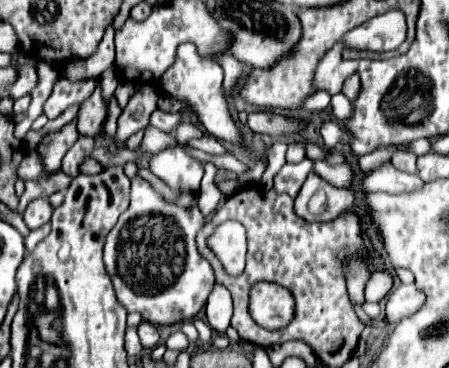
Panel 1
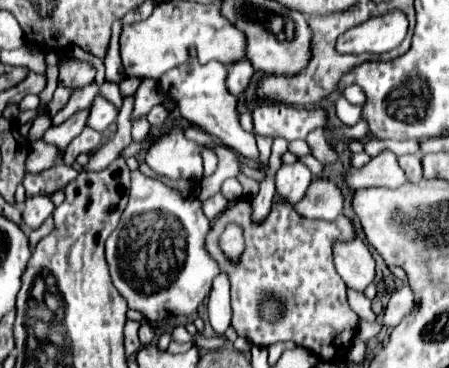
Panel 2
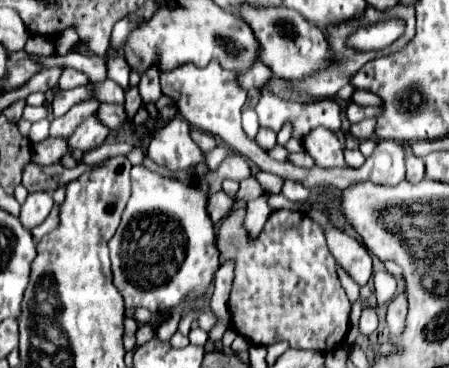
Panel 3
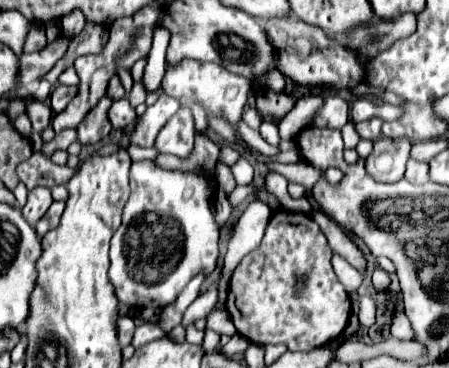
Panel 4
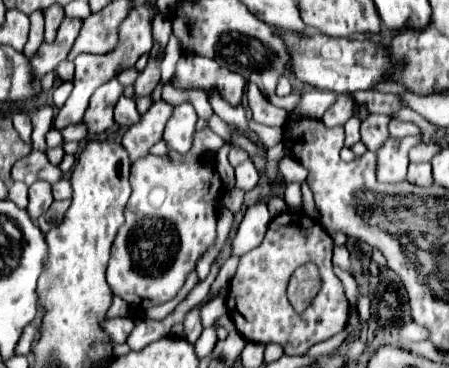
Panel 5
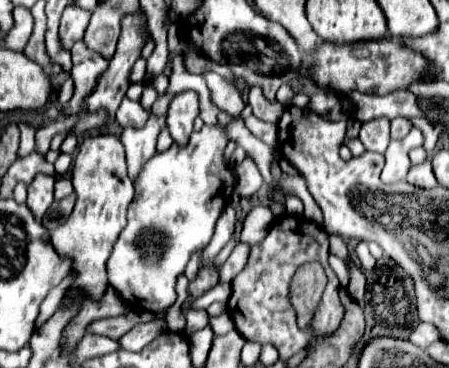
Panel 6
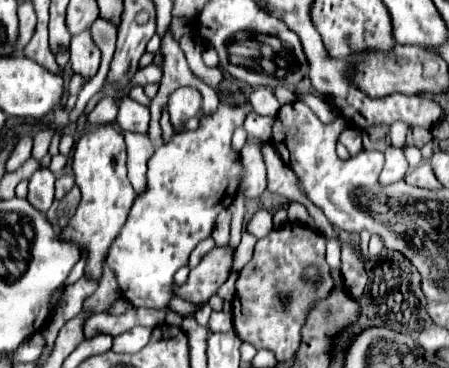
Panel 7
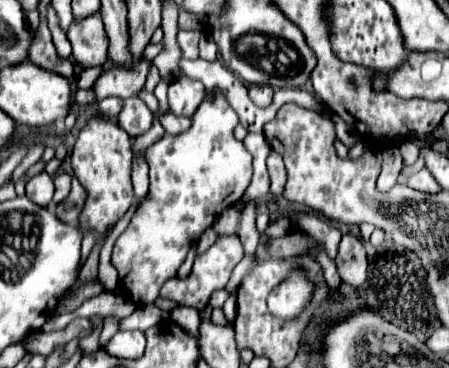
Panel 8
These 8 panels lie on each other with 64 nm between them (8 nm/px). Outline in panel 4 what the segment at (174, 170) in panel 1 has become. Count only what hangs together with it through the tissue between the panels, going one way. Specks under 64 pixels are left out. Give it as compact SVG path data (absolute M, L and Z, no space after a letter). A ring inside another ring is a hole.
M180 108L160 130L154 148L158 154L174 154L178 158L188 158L194 150L194 120L186 108Z

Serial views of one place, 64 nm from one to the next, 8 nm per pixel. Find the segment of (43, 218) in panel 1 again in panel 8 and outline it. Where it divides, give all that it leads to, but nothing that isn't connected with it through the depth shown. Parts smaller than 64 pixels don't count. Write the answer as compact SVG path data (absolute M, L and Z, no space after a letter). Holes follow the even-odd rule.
M40 172L34 178L28 180L26 184L26 196L34 202L40 204L42 208L46 208L52 202L54 196L54 178L48 172Z

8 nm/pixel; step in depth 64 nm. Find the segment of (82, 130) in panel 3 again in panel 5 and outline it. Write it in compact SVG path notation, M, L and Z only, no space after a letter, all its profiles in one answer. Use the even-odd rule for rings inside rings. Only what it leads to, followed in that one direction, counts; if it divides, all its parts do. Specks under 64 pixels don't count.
M110 80L108 84L100 86L90 100L90 106L84 114L84 124L88 128L88 136L98 136L106 132L114 120L112 120L112 110L116 106L116 100L122 96L122 86L116 80Z

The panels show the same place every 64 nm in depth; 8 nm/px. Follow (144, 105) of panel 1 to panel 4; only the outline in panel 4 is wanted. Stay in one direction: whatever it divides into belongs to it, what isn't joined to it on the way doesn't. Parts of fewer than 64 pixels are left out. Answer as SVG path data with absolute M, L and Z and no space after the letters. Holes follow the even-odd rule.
M160 28L160 30L156 30L154 42L152 42L152 48L148 54L148 64L144 68L144 78L142 78L142 84L148 94L152 94L160 88L162 76L166 72L166 60L164 60L166 48L168 48L168 32Z

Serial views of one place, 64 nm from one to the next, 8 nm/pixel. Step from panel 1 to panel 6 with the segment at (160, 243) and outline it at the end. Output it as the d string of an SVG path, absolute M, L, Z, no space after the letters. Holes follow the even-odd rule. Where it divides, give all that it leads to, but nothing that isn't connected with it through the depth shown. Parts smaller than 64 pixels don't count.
M220 112L218 120L220 120L218 126L204 126L200 132L192 132L186 148L172 144L166 152L154 154L140 170L140 176L136 176L134 180L136 194L132 204L128 206L128 224L120 232L108 260L108 284L128 304L140 304L140 308L150 312L166 310L168 306L172 306L176 302L178 276L184 274L184 268L192 258L192 254L202 250L214 234L216 220L222 208L228 204L228 194L234 188L234 174L222 160L224 148L228 144L228 138L222 128L232 118Z

